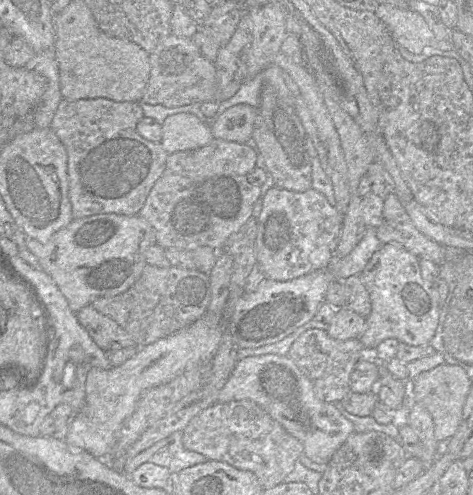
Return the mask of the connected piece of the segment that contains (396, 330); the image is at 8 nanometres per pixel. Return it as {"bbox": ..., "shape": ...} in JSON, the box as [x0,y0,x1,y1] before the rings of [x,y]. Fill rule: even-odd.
{"bbox":[358,244,440,355],"shape":[[[383,244],[360,274],[371,302],[364,332],[358,338],[367,355],[386,339],[397,339],[410,346],[424,346],[433,338],[439,320],[440,301],[433,282],[422,278],[419,259],[401,246]]]}

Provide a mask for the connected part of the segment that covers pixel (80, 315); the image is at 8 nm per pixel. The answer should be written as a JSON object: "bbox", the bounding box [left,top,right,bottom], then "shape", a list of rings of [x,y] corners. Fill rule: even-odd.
{"bbox":[76,305,119,351],"shape":[[[91,305],[83,307],[76,315],[80,325],[89,333],[97,346],[102,350],[109,351],[119,325]]]}

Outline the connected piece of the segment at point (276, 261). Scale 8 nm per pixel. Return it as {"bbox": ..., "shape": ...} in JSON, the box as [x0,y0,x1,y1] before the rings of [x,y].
{"bbox":[257,187,343,281],"shape":[[[271,187],[263,198],[257,218],[257,263],[266,278],[289,281],[325,269],[335,257],[343,216],[314,189],[293,192]]]}

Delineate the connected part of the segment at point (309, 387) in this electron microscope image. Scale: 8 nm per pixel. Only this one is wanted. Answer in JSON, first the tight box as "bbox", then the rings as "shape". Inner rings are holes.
{"bbox":[217,354,355,464],"shape":[[[267,354],[238,360],[217,400],[218,403],[253,401],[298,439],[303,445],[303,455],[317,464],[327,464],[355,432],[353,424],[333,404],[317,398],[312,382],[288,355]]]}

